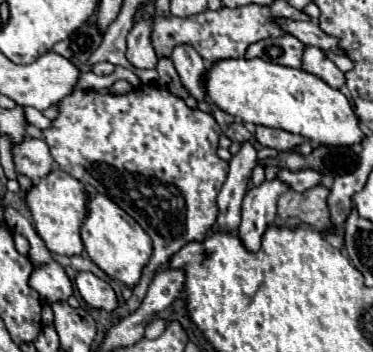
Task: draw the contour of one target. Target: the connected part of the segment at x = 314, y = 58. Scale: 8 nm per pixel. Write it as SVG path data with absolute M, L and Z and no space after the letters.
M306 46L306 52L302 56L304 70L322 78L332 88L342 88L346 84L346 74L320 50L314 46Z

